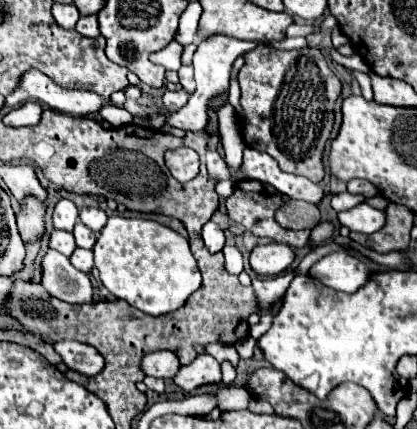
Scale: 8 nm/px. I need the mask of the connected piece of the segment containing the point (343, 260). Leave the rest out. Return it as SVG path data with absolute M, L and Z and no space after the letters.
M346 250L330 252L310 268L310 276L322 284L352 294L370 280L372 270Z

